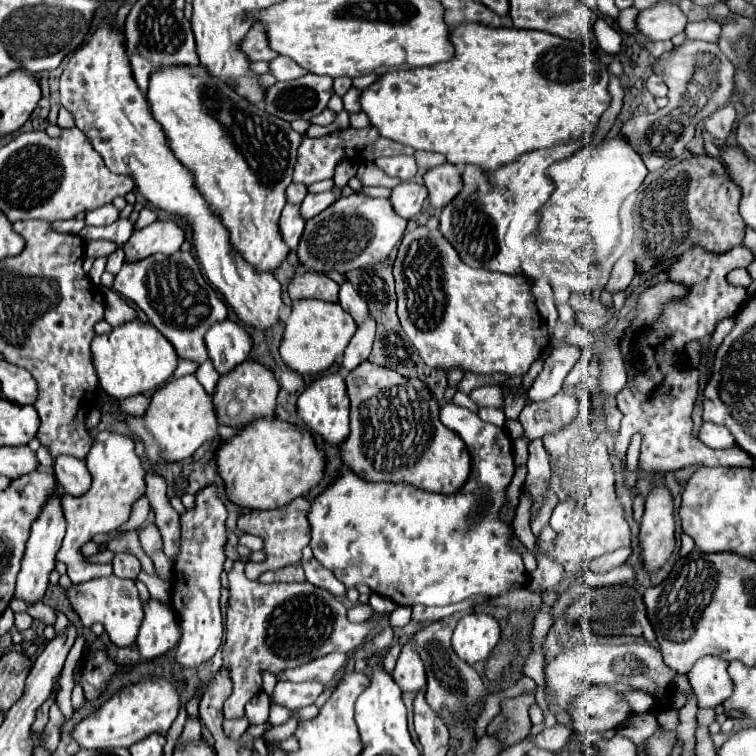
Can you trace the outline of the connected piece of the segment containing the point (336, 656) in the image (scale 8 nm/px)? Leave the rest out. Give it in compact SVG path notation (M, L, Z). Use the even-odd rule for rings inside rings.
M334 652L330 656L320 656L316 660L310 660L308 664L302 664L298 668L292 668L288 672L278 674L278 680L290 680L290 682L304 682L304 680L314 680L320 684L328 684L346 664L346 654Z

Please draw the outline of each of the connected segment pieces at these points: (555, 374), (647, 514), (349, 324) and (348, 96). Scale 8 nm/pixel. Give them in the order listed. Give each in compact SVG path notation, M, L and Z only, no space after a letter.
M576 346L556 348L552 352L552 356L546 360L544 370L538 374L534 384L528 388L528 392L526 392L528 402L542 402L542 400L548 400L554 394L558 394L566 374L570 372L570 368L578 360L578 356L580 356L580 348L576 348Z
M656 484L646 498L640 520L640 544L648 570L660 568L674 550L674 500L664 484Z
M298 300L292 304L292 312L284 322L280 356L284 364L298 374L318 374L330 368L344 354L354 330L354 318L340 304L324 300Z
M350 88L350 90L342 96L344 110L346 110L348 114L354 114L354 112L360 110L360 106L358 106L358 96L360 96L360 90L356 90L356 88Z

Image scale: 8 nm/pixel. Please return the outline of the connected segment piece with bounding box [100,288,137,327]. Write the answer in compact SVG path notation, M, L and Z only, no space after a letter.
M101 288L105 295L106 307L104 319L112 326L120 326L124 322L129 322L137 318L137 314L126 301L115 291L107 288Z

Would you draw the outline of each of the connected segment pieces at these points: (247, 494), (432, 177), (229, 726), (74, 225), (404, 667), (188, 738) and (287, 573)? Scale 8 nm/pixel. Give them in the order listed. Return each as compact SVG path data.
M278 418L254 420L218 450L218 474L224 480L226 496L230 502L252 510L280 508L294 498L306 496L322 480L324 468L324 452L318 450L310 430Z
M440 164L440 166L434 166L430 168L422 178L424 178L424 186L428 190L428 198L430 198L430 204L440 210L442 206L446 206L462 188L462 170L460 166L454 166L454 164Z
M240 718L240 720L224 720L222 724L224 728L224 734L230 738L230 740L240 740L240 736L246 732L248 728L248 720L246 718Z
M64 220L64 222L52 222L50 224L54 232L70 232L70 234L78 234L82 228L84 228L84 222L82 220Z
M410 644L402 648L402 654L394 666L392 678L402 692L418 692L422 686L426 686L424 664L418 658L418 652L414 652Z
M188 718L184 732L180 736L180 742L198 742L200 740L200 732L202 732L202 724L198 718Z
M288 566L288 568L280 568L280 570L274 570L274 572L264 572L260 578L260 582L264 584L270 584L270 582L302 582L304 580L304 570L302 566Z

